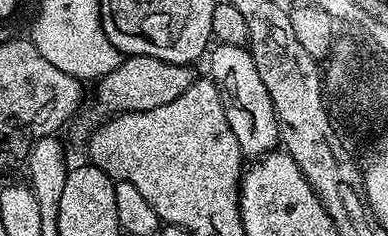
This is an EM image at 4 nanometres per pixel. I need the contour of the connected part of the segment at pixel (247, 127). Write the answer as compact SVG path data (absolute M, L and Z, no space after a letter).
M217 44L211 50L211 57L210 77L220 89L226 120L230 123L230 131L234 131L234 139L238 139L241 154L248 159L265 157L281 144L280 124L276 118L274 103L270 103L270 91L266 91L266 83L262 83L258 67L254 67L251 52L243 45Z

